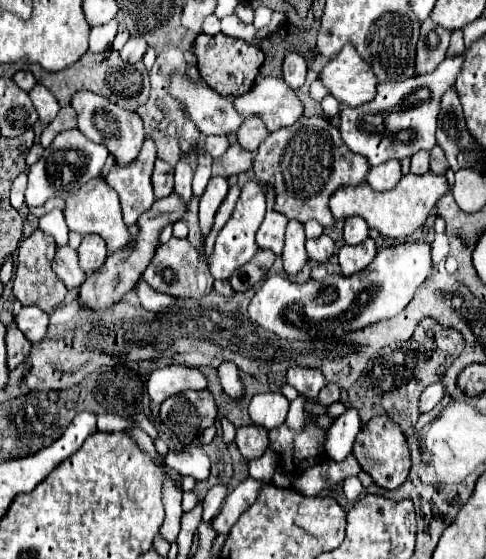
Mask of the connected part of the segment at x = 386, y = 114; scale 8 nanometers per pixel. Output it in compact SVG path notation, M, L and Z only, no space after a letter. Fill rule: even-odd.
M465 52L457 58L445 58L433 74L415 76L401 82L381 82L377 84L377 94L371 102L357 108L341 106L339 132L345 144L365 156L371 166L379 166L389 160L403 160L419 150L431 150L435 146L437 118L441 112L441 98L447 90L455 88L455 80L465 64ZM401 104L413 104L401 110Z

